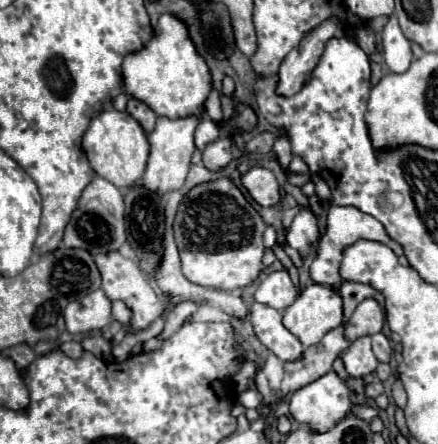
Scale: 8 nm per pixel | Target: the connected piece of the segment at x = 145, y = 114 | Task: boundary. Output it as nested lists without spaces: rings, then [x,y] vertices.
[[[129,98],[127,102],[127,112],[143,126],[145,132],[151,132],[155,128],[155,120],[157,120],[157,114],[147,106],[143,104],[141,100],[137,98]]]

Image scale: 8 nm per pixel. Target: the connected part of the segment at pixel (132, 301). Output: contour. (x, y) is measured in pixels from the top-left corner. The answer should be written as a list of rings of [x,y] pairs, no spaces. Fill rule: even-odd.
[[[113,252],[113,254],[97,254],[95,256],[95,262],[97,262],[97,268],[101,272],[101,278],[105,282],[105,294],[107,298],[111,300],[123,300],[131,312],[133,312],[133,318],[129,322],[129,332],[137,332],[137,330],[143,330],[147,328],[153,320],[157,320],[165,308],[165,298],[157,296],[153,286],[149,284],[149,280],[145,278],[145,274],[139,270],[139,266],[125,258],[121,252]]]

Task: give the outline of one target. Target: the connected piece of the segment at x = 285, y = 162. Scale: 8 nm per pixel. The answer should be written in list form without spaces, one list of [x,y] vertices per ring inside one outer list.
[[[279,136],[279,138],[277,138],[277,142],[275,142],[275,146],[273,146],[273,152],[277,154],[277,158],[279,158],[279,164],[281,164],[283,172],[291,174],[291,170],[289,170],[289,162],[291,162],[293,154],[291,154],[291,146],[289,146],[287,136]]]

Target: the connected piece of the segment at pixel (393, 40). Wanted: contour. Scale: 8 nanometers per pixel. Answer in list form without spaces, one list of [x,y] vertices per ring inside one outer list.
[[[395,14],[389,16],[389,22],[383,28],[383,48],[383,58],[391,72],[401,74],[401,70],[409,70],[409,62],[413,62],[411,42],[403,36]]]

